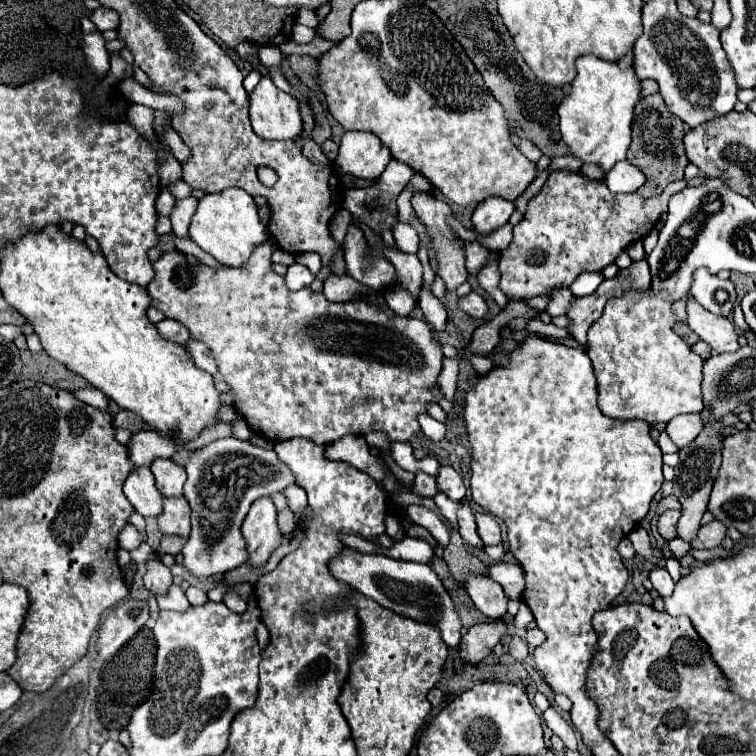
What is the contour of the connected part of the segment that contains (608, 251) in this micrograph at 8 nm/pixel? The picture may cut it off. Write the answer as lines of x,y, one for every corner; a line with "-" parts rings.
558,170
552,172
534,196
524,212
522,222
514,226
514,238
506,250
500,252
500,290
510,300
532,298
540,294
552,294
560,286
570,286
582,272
602,272
606,266
614,264
620,252
624,252
636,240
642,240
668,211
668,202
672,194
686,188
686,180
672,182
660,196
642,198
640,194
612,194
604,182
590,180
580,172

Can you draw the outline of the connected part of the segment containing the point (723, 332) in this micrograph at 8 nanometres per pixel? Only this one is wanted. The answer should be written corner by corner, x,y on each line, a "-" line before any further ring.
692,296
688,298
686,310
688,326
712,348
714,354
738,350
738,332
728,318
704,310

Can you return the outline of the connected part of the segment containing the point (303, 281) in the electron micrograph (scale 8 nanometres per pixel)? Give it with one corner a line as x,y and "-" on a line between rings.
292,264
292,266
288,266
288,272
286,272
286,276
284,276
284,282
286,282
288,290
292,290
292,292
310,286
312,280
314,280
314,274
312,274
306,266
302,266
302,264

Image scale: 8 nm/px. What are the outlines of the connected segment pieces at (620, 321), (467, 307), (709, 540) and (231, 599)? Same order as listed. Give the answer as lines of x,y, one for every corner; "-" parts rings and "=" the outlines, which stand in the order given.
628,292
622,298
612,298
606,304
600,320
588,330
588,356
594,364
598,378
598,402
600,410
610,418
620,420
646,420
650,424
670,422
678,414
694,414
704,410
702,402
702,358
690,350
690,346
674,334
672,302
666,294
654,296
648,292
=
470,292
468,296
458,300
458,308
466,314
470,314
472,318
484,318
488,312
488,306
484,302
484,298
480,298
476,292
=
712,520
706,526
700,526
698,530
698,538
694,542
694,548
698,550
710,550
722,544
722,540
726,538
726,526
720,524
717,520
=
232,592
224,596
224,604
226,604
232,612
236,612
236,614
244,614
244,612
246,612
246,608
248,608
248,606
246,606
246,602
244,602
240,596
232,594

